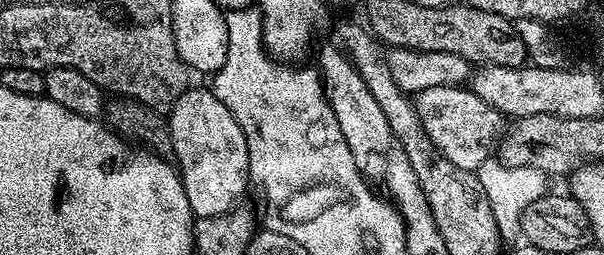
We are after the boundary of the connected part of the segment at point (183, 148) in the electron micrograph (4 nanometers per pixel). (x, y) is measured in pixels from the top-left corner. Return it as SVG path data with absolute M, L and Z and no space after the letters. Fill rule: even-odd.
M190 87L168 110L167 122L170 139L173 144L172 156L181 175L183 191L191 207L194 218L214 217L229 212L237 201L249 180L249 148L241 125L219 103L212 88L196 89Z

